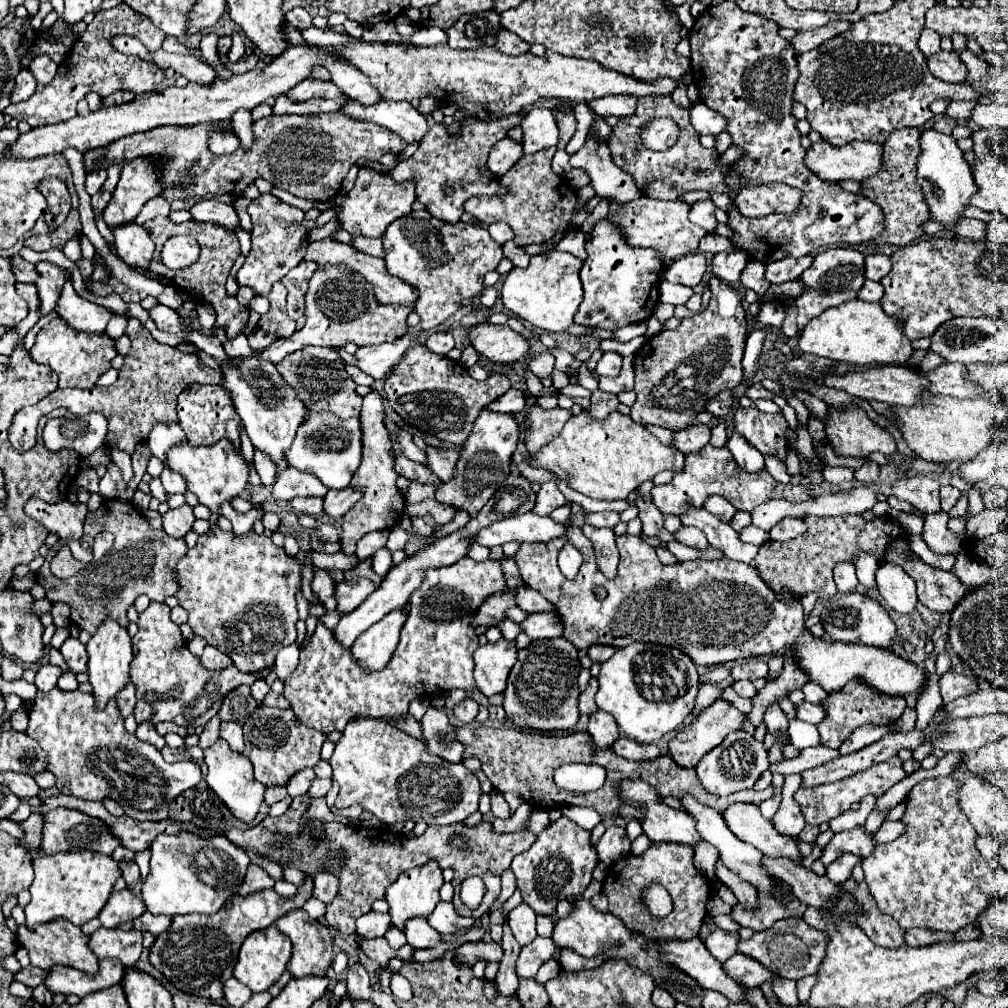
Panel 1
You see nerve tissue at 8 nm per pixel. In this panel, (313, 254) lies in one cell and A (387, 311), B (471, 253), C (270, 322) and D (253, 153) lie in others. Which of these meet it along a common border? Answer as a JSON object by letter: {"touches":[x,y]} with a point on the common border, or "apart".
{"A":{"touches":[368,283]},"B":{"touches":[395,275]},"C":"apart","D":"apart"}

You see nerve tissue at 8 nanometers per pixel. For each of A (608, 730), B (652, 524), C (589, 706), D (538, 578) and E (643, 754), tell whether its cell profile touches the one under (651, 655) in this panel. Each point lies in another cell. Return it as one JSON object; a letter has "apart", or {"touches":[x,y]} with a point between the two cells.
{"A":{"touches":[613,718]},"B":"apart","C":{"touches":[595,693]},"D":{"touches":[662,644]},"E":{"touches":[638,741]}}

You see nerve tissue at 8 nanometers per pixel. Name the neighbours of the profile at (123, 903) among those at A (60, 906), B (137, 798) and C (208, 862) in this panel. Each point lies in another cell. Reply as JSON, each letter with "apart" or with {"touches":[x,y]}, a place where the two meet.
{"A":{"touches":[104,904]},"B":"apart","C":{"touches":[143,902]}}

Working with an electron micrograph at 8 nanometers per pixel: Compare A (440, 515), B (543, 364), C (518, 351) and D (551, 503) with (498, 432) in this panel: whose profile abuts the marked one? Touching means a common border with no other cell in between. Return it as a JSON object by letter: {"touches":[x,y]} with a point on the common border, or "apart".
{"A":{"touches":[446,504]},"B":"apart","C":"apart","D":"apart"}

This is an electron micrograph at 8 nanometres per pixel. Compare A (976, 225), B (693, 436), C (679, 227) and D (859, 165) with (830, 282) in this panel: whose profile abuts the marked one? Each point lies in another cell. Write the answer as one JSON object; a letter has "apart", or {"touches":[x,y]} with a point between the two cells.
{"A":"apart","B":"apart","C":"apart","D":"apart"}

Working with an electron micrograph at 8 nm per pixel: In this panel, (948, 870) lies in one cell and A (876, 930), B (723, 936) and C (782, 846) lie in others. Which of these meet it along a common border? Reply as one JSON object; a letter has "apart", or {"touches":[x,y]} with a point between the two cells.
{"A":{"touches":[880,910]},"B":"apart","C":"apart"}

